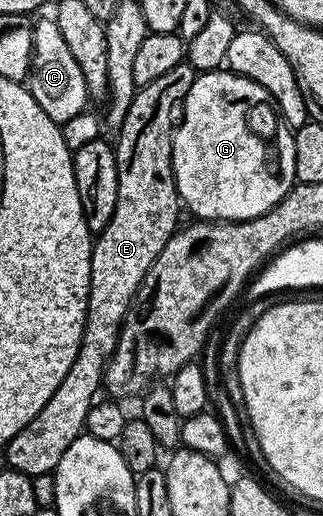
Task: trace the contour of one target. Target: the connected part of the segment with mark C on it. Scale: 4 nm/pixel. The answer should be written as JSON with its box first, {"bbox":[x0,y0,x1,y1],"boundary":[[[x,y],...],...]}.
{"bbox":[28,17,92,125],"boundary":[[[53,17],[35,18],[33,25],[28,90],[36,105],[40,105],[40,109],[44,109],[44,113],[48,113],[48,117],[52,117],[54,123],[61,125],[72,121],[72,117],[83,114],[87,110],[86,102],[91,102],[92,96],[84,85],[84,73],[80,73],[80,61],[72,57],[57,21]]]}

